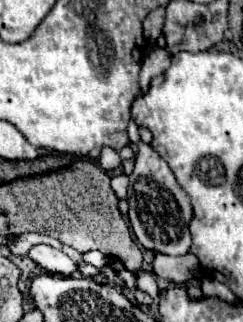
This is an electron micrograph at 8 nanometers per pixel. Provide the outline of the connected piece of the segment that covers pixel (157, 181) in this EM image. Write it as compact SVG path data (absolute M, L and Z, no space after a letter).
M138 143L140 151L136 155L134 171L130 173L128 187L128 217L136 239L142 247L166 255L186 255L190 251L190 231L188 223L192 219L192 207L186 191L178 185L168 163L146 143Z

